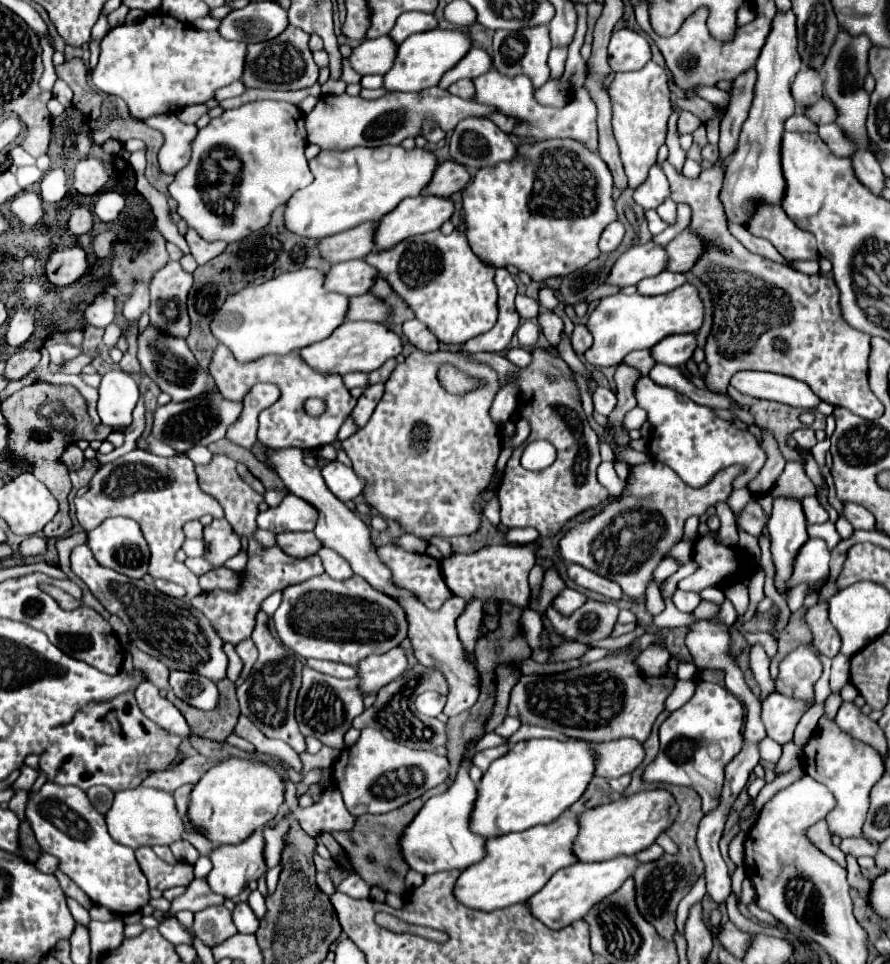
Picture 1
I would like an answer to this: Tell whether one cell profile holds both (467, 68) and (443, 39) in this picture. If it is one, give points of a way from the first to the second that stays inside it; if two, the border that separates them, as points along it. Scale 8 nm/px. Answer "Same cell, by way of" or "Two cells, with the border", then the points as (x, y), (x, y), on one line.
Two cells, with the border (438, 85), (444, 72), (451, 71), (463, 59), (471, 47)

